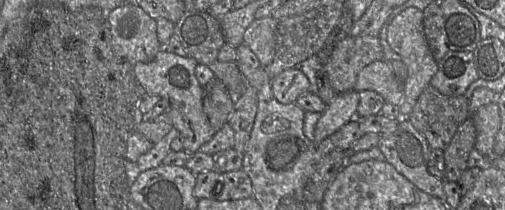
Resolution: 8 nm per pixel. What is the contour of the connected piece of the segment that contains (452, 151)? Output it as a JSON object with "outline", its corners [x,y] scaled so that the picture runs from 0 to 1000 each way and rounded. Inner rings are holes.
{"outline":[[[929,552],[905,614],[891,686],[879,714],[881,824],[877,857],[907,867],[927,800],[927,752],[943,681],[943,605]]]}

